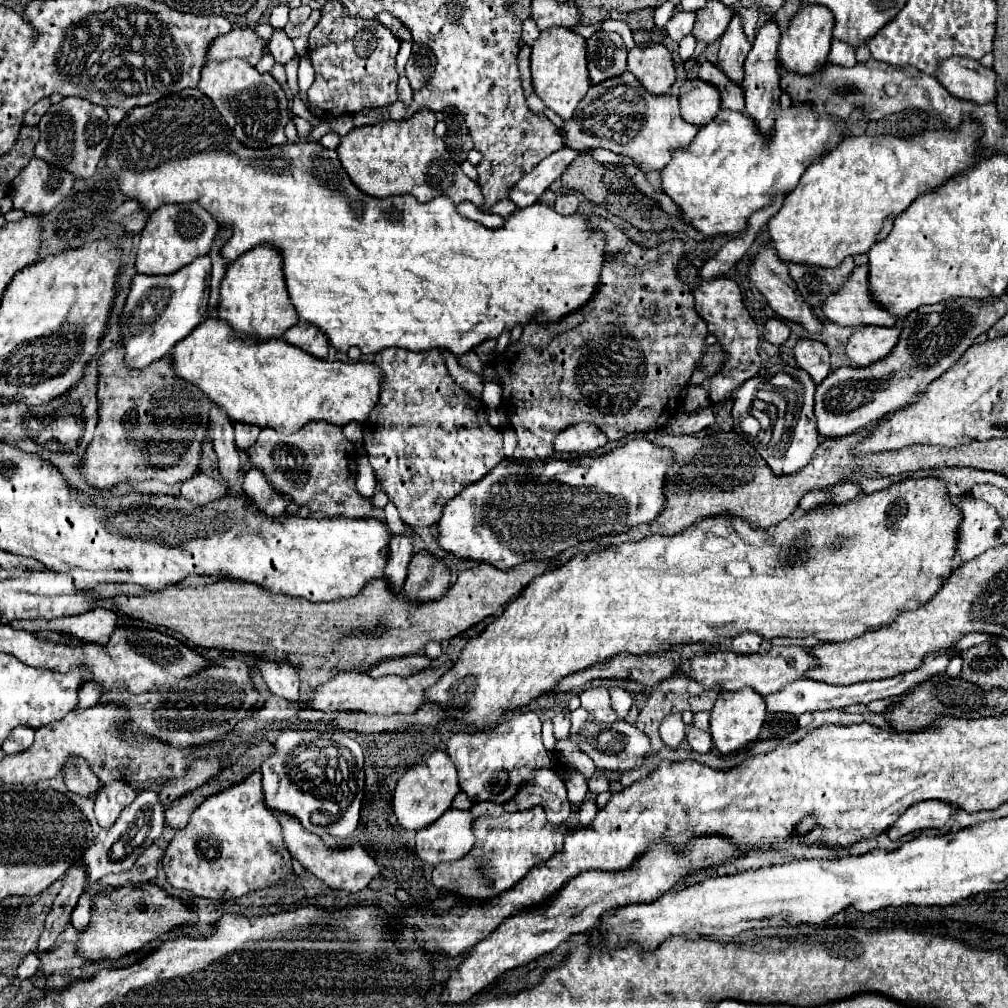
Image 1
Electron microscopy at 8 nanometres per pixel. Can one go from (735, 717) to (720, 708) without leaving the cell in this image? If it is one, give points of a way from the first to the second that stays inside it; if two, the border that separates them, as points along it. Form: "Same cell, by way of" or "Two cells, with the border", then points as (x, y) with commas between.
Same cell, by way of (728, 713)

